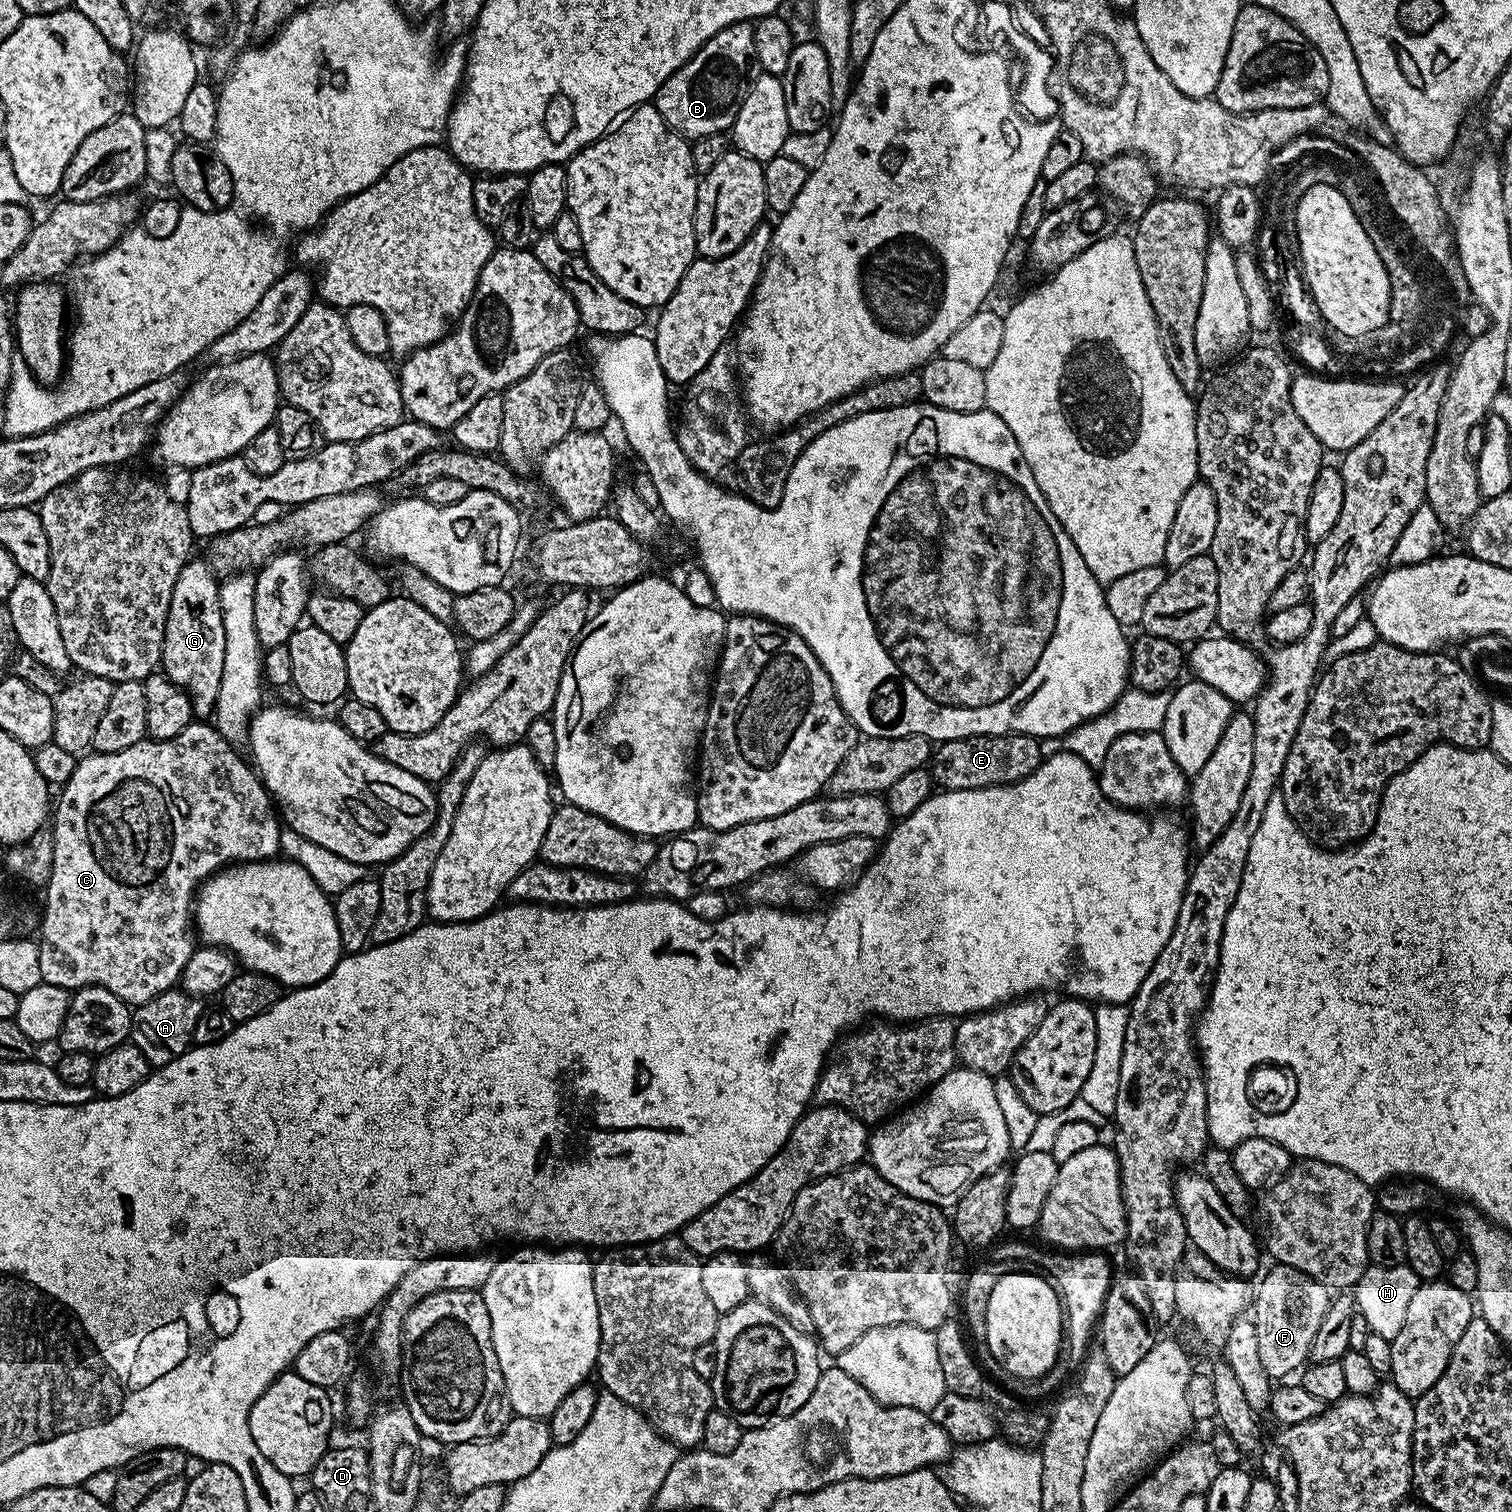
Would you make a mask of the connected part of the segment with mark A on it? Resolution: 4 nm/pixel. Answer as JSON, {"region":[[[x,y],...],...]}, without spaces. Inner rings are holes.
{"region":[[[175,988],[160,992],[150,1002],[133,1009],[130,1030],[131,1043],[146,1054],[151,1067],[164,1067],[188,1051],[193,1043],[193,1032],[204,1011],[203,1001]]]}

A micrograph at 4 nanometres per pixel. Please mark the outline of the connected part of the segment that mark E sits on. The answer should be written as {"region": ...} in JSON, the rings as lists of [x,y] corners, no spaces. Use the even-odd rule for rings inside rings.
{"region":[[[1009,734],[1007,736],[963,736],[935,745],[930,771],[937,789],[978,790],[999,784],[1013,784],[1038,770],[1042,753],[1040,740],[1035,736]]]}

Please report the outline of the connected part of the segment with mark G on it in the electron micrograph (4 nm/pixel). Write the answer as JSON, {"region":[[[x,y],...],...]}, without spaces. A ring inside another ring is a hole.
{"region":[[[189,559],[178,574],[178,582],[170,598],[170,610],[164,617],[164,649],[160,658],[163,675],[167,676],[170,682],[183,688],[190,698],[193,717],[208,718],[216,711],[218,686],[222,686],[222,661],[226,659],[226,626],[222,626],[221,581],[207,559],[196,559]]]}

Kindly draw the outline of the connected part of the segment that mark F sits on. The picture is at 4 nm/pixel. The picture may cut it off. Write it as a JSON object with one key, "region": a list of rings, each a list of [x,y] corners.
{"region":[[[1276,1264],[1266,1272],[1259,1277],[1260,1288],[1258,1284],[1254,1292],[1254,1319],[1258,1330],[1258,1355],[1262,1357],[1262,1370],[1266,1370],[1268,1377],[1277,1378],[1276,1376],[1288,1376],[1292,1371],[1295,1373],[1305,1367],[1314,1334],[1318,1334],[1322,1318],[1326,1318],[1330,1292],[1305,1272],[1288,1268],[1285,1264]]]}

